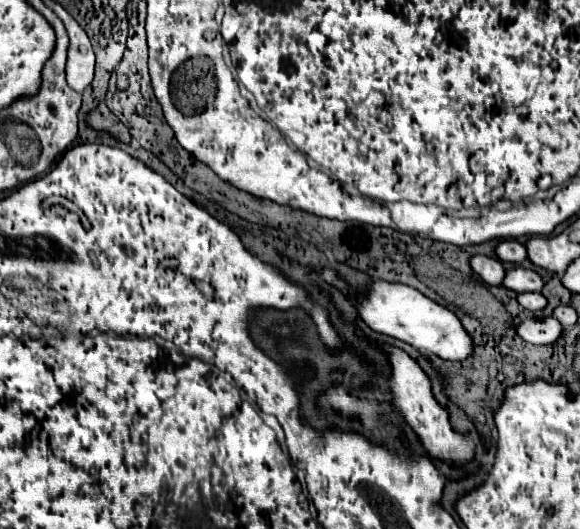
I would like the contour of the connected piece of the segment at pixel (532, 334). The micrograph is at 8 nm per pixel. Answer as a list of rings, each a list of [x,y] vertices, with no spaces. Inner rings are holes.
[[[528,317],[518,325],[518,335],[532,345],[550,345],[562,337],[564,327],[556,317]]]

